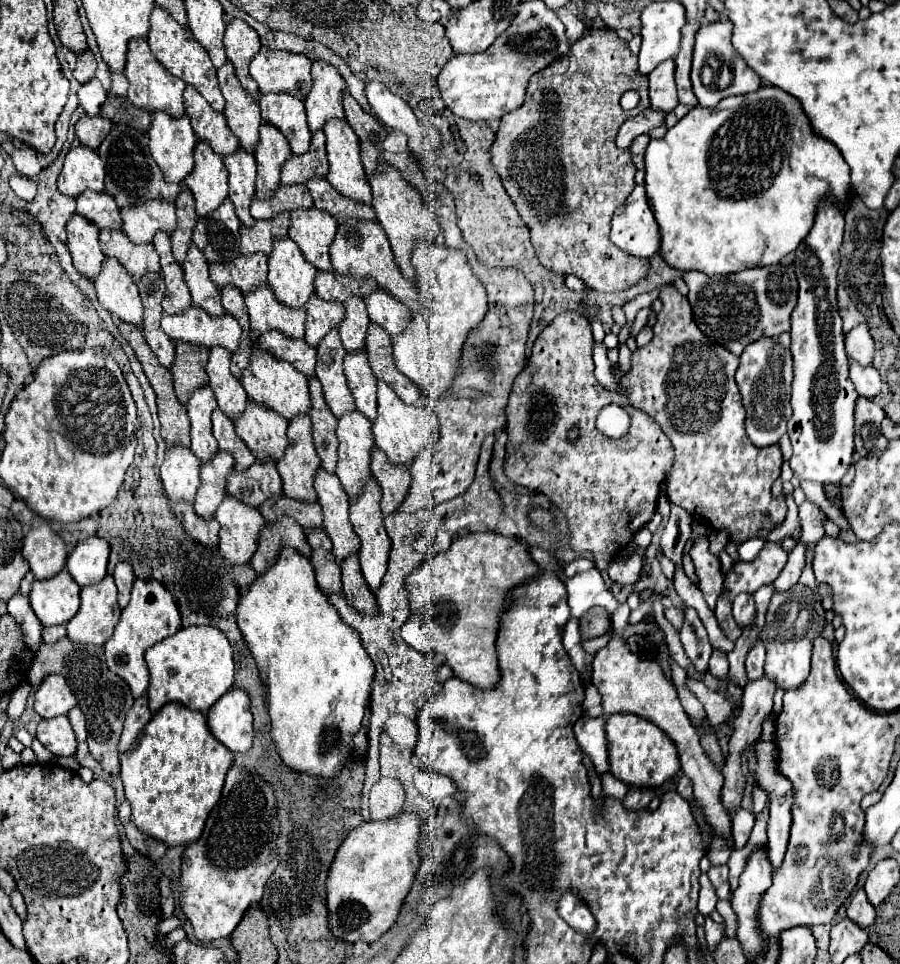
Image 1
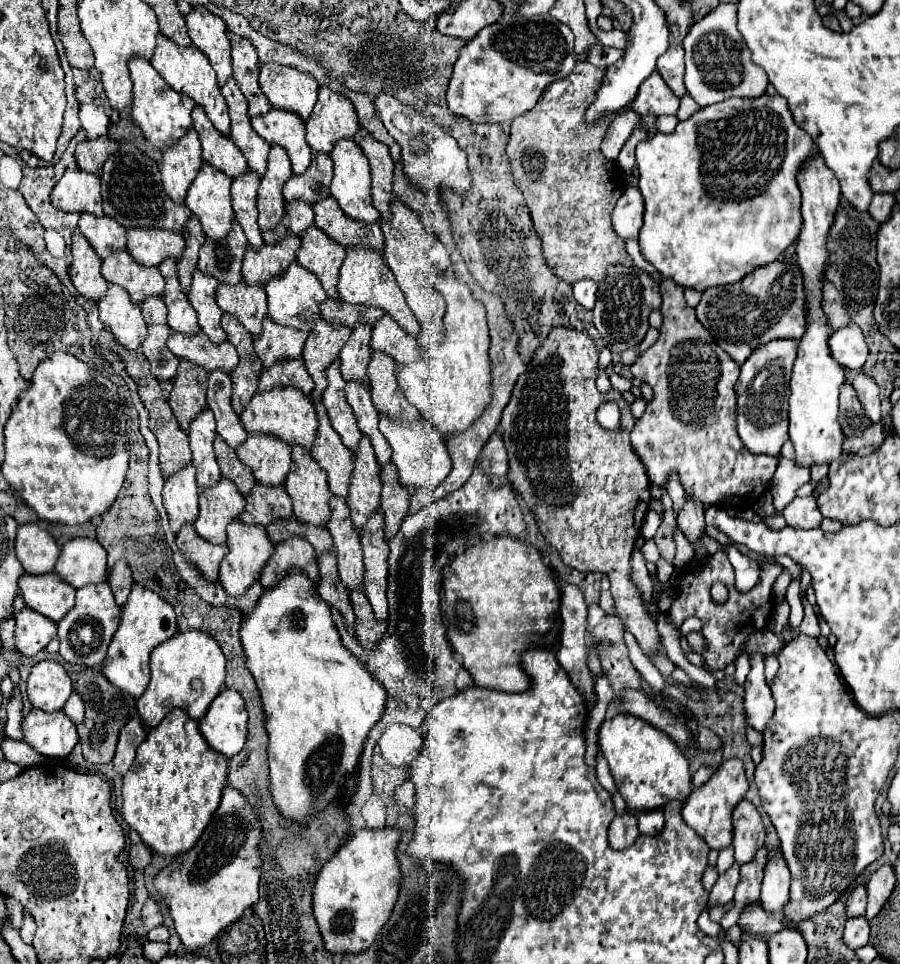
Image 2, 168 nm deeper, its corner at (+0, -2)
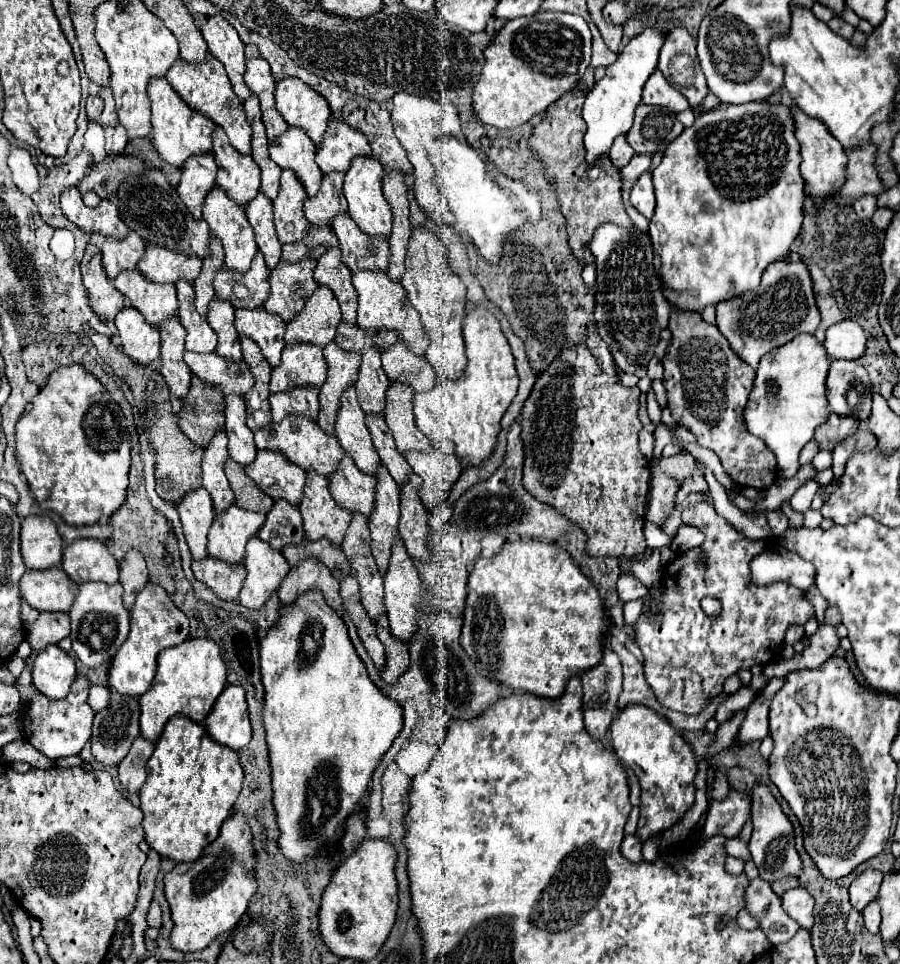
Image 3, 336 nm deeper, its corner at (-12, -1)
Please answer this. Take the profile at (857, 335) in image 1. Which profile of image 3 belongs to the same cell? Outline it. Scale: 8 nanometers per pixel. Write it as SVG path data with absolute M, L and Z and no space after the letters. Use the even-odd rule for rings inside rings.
M843 320L829 326L823 346L829 358L833 360L839 360L839 358L857 360L865 352L865 342L867 342L867 336L863 328L853 320Z

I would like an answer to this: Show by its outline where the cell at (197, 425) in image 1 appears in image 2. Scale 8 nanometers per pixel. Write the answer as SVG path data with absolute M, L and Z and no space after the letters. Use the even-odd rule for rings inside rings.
M203 409L191 423L187 431L191 439L193 451L193 465L197 467L197 483L199 487L213 485L221 479L221 469L217 465L213 453L213 439L215 439L215 417L209 409Z

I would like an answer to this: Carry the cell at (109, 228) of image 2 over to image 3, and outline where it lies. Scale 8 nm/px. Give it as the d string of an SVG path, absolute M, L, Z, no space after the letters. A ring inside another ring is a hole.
M129 232L125 242L111 242L111 238L107 238L103 242L101 252L103 252L105 274L109 282L113 282L119 272L137 268L137 262L145 254L145 242L139 238L139 234Z

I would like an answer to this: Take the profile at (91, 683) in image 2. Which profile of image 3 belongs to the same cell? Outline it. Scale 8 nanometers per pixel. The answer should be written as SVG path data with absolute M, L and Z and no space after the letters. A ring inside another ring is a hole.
M111 690L111 702L107 708L95 714L93 722L93 736L91 736L91 752L97 762L103 766L117 766L125 754L129 752L133 740L139 736L139 702L137 698L123 696Z

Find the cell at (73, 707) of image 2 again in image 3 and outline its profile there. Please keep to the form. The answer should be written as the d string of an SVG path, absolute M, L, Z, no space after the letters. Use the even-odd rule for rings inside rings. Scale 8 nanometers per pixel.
M93 686L89 692L89 704L95 712L103 710L109 704L109 688L107 686Z

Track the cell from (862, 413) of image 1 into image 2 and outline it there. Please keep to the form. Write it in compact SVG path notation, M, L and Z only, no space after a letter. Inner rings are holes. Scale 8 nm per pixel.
M851 383L843 385L841 397L839 397L839 409L841 409L839 417L843 421L843 433L845 433L845 437L855 437L861 431L865 431L867 427L871 427L871 419L867 419L867 415L863 411L863 405L859 403L859 399L857 399L855 389L851 387Z

